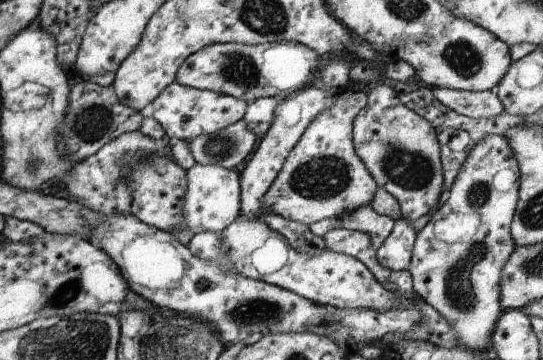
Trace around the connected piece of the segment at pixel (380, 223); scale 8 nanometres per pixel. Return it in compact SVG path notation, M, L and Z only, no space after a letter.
M368 205L358 208L342 218L324 218L324 220L312 222L312 224L308 224L308 227L316 236L324 236L328 231L342 228L362 231L369 235L374 248L378 250L392 234L395 224L396 220L390 216L378 214L372 206Z

